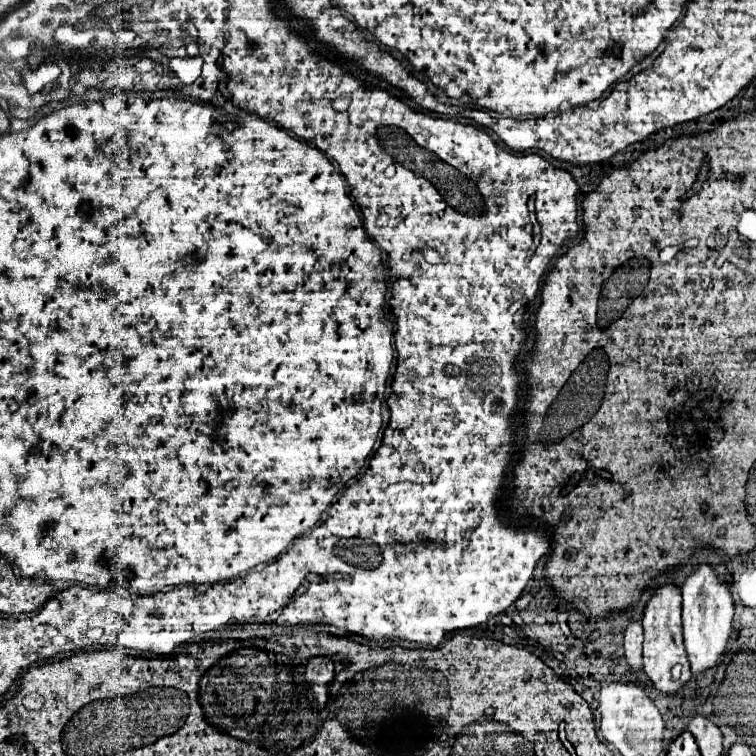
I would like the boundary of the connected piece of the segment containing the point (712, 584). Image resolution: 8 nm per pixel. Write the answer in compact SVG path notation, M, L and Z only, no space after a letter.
M700 565L682 585L682 625L684 625L684 645L690 661L692 677L716 667L722 655L728 653L728 639L732 633L734 603L728 587L716 577L714 569Z

